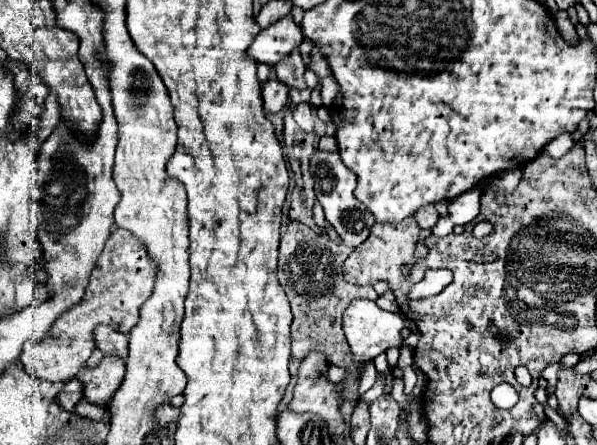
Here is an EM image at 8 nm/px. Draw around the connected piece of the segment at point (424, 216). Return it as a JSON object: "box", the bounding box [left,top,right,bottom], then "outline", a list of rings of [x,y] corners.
{"box":[415,203,441,229],"outline":[[[433,203],[423,205],[423,207],[417,209],[417,213],[415,213],[415,221],[417,221],[417,225],[419,225],[421,229],[433,229],[435,223],[439,221],[439,217],[441,217],[441,215],[437,213],[437,209],[435,209]]]}

